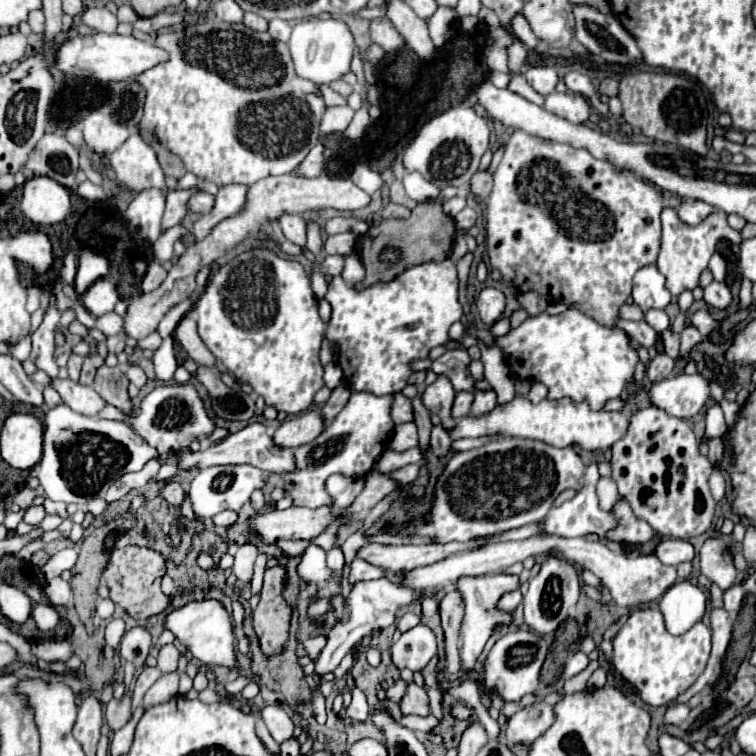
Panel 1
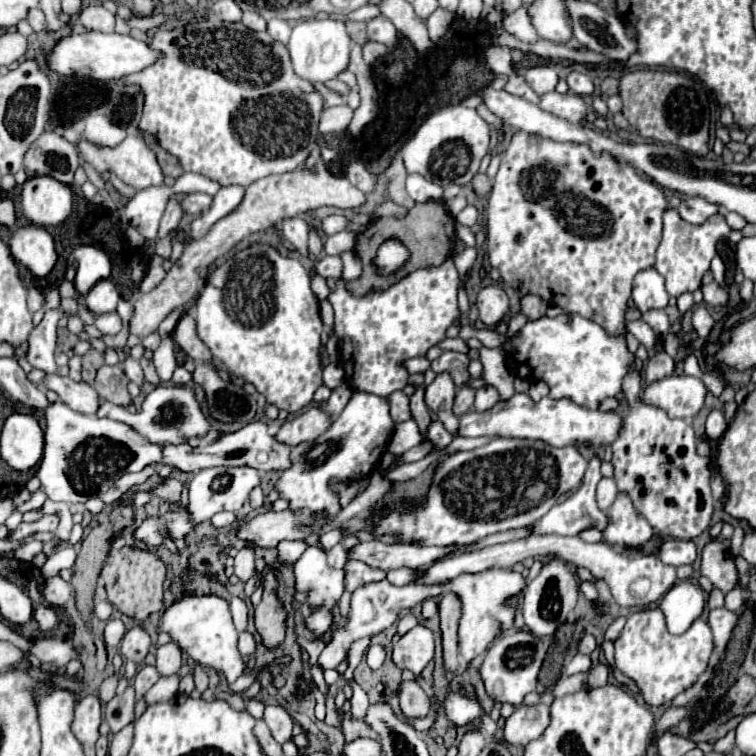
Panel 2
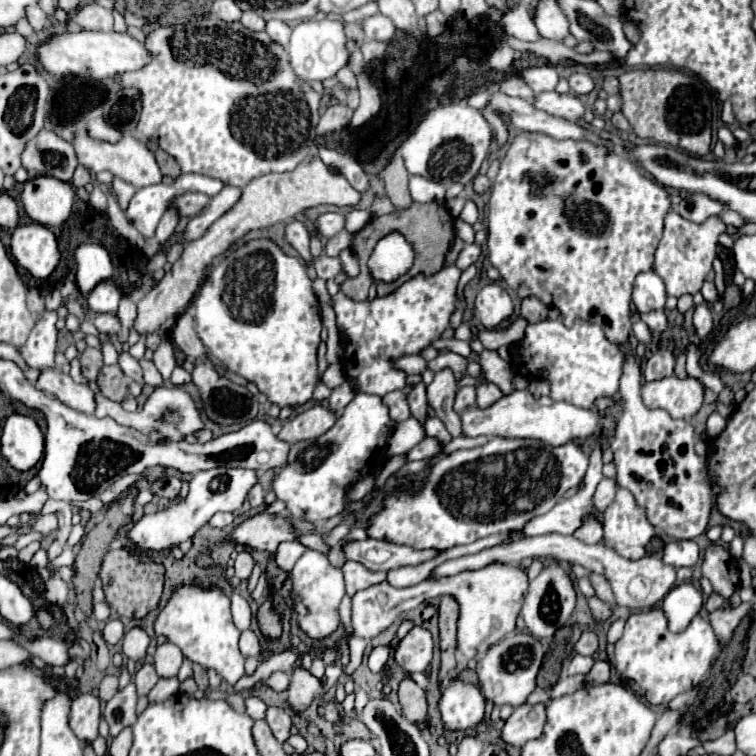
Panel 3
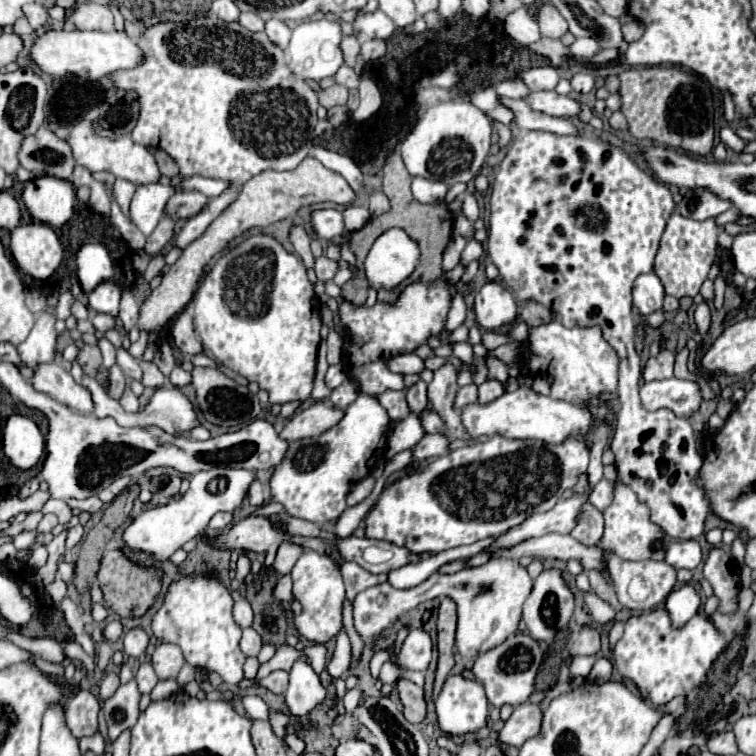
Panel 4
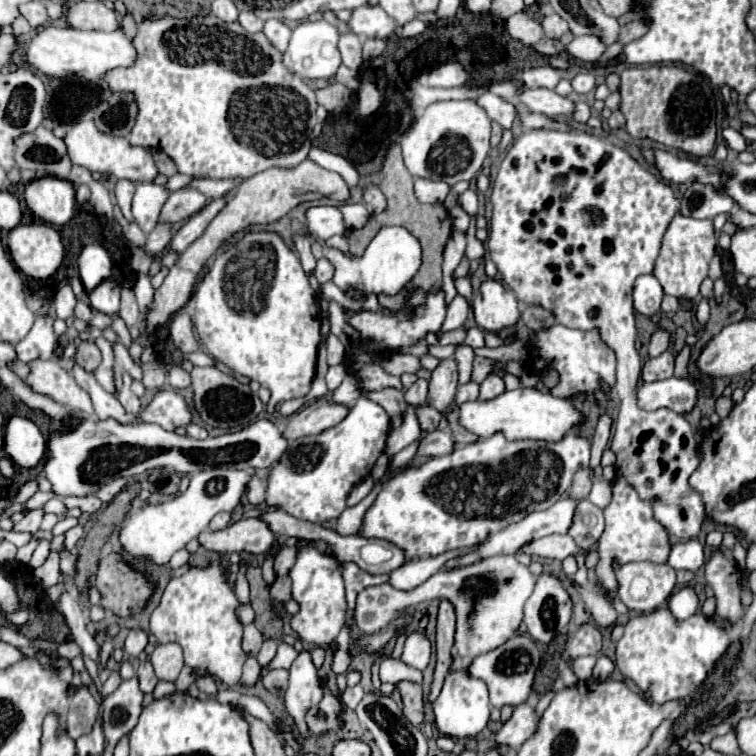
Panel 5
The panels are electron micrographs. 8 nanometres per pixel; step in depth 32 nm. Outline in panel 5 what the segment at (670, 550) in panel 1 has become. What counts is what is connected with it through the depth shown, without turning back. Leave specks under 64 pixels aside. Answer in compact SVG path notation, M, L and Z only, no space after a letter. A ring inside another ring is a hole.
M688 540L688 542L678 542L672 546L668 564L674 570L690 570L696 572L700 566L704 566L704 548L698 540Z

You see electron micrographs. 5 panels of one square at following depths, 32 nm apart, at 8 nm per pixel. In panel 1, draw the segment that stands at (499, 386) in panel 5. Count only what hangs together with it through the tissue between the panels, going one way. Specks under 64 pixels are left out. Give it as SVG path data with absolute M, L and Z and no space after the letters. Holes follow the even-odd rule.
M478 390L476 398L474 398L474 404L472 404L472 414L480 416L480 414L490 412L496 406L496 398L498 396L496 396L494 390Z

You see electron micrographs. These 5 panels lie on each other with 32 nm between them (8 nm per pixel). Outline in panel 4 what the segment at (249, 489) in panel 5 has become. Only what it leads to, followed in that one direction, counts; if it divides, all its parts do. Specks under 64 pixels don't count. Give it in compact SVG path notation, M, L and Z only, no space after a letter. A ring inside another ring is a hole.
M254 480L254 484L250 484L250 490L248 490L248 500L250 500L250 506L262 506L264 504L264 486L260 484L260 480Z

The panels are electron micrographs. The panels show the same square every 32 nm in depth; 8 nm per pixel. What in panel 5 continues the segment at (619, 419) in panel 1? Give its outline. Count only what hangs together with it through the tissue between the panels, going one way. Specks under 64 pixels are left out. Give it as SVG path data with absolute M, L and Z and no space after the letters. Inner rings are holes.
M518 388L506 390L502 396L494 400L472 400L462 404L466 406L466 430L478 434L480 438L488 438L494 432L504 432L506 440L546 440L558 442L574 424L582 422L582 414L564 398L554 398L552 394L544 394L536 388Z

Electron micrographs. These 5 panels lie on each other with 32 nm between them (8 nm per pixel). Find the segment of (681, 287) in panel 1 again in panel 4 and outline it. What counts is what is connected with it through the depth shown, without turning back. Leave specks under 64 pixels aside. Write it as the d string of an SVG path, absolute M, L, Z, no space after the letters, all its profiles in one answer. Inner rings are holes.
M678 212L670 216L660 242L660 250L656 254L656 264L654 264L654 274L662 280L666 294L674 298L684 298L684 296L694 298L700 292L700 286L708 278L710 264L716 256L716 248L718 248L716 240L720 230L722 228L718 228L712 218L698 222L698 220L684 218Z

